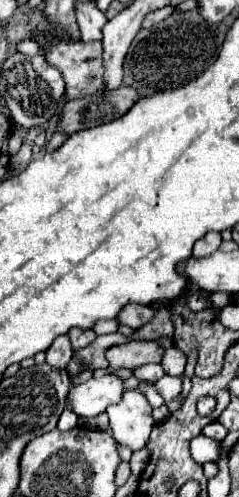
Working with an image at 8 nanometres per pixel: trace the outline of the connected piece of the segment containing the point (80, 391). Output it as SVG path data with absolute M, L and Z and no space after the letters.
M116 376L90 378L78 386L72 386L68 392L68 408L82 418L92 418L102 414L110 404L120 402L122 398L122 380Z

